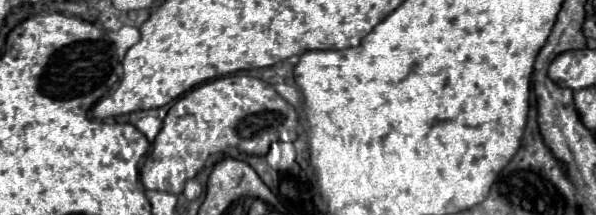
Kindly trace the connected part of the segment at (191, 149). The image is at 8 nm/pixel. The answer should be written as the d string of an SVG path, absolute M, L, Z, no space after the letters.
M236 73L207 81L179 97L163 119L163 129L153 141L153 151L141 169L146 190L179 195L187 179L193 179L213 153L241 147L249 155L267 155L275 141L297 138L296 110L273 89L273 85L248 73Z

